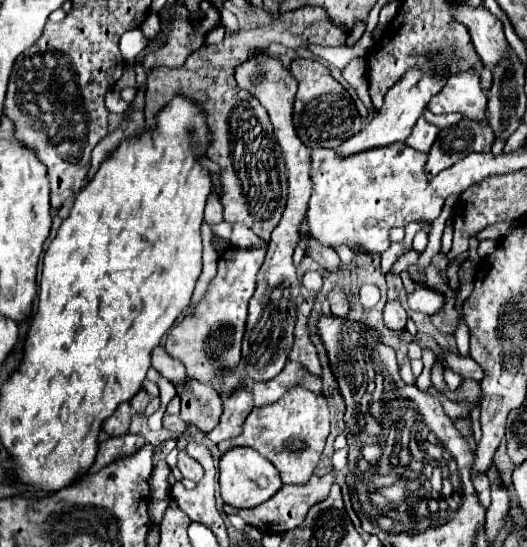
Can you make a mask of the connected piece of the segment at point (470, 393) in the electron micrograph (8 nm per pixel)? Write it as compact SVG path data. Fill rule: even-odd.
M464 379L462 389L458 389L456 393L448 393L448 399L450 399L450 401L468 399L468 401L476 401L476 403L478 403L480 397L482 397L482 391L480 391L480 387L476 385L476 381L472 381L472 379Z

